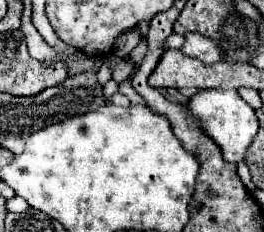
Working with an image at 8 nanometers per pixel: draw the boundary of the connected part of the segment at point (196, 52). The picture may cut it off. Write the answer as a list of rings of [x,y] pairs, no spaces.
[[[185,33],[185,43],[183,43],[181,51],[203,63],[221,61],[221,53],[215,49],[215,43],[207,41],[207,37],[203,37],[199,33]]]

